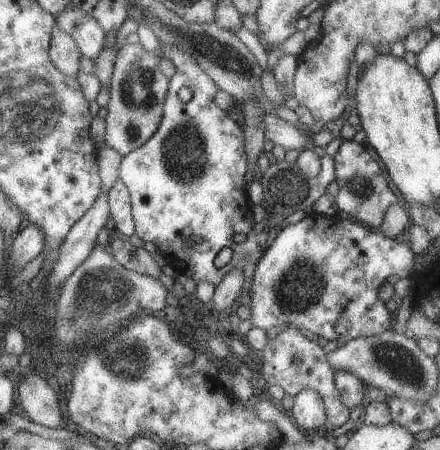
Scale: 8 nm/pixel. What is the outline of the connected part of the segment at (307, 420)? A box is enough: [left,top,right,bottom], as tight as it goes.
[287,388,326,432]

